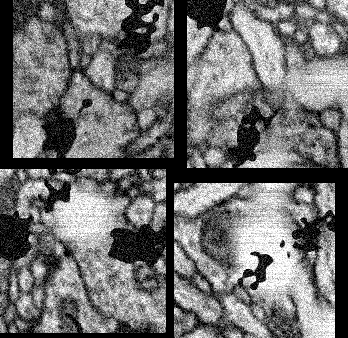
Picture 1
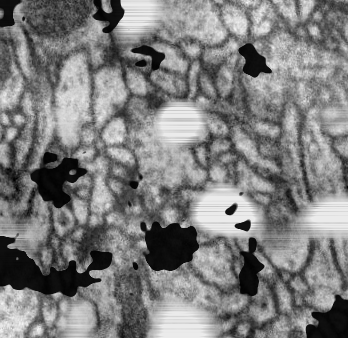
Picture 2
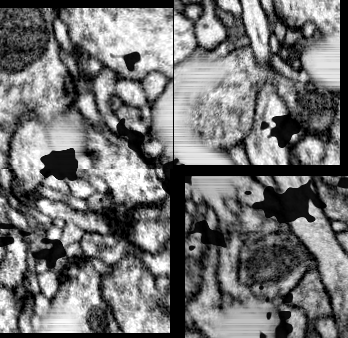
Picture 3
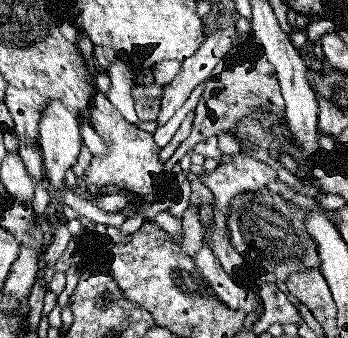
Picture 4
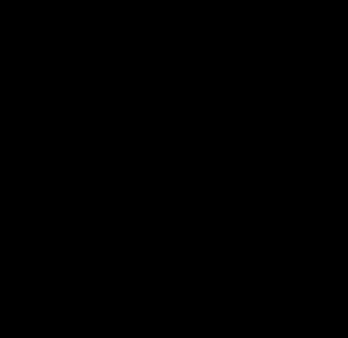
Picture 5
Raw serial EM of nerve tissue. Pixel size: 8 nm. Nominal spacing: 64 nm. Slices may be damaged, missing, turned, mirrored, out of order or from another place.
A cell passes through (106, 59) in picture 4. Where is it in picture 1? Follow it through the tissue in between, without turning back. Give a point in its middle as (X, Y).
(90, 45)

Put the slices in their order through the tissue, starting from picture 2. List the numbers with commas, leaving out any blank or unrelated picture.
2, 3, 4, 1

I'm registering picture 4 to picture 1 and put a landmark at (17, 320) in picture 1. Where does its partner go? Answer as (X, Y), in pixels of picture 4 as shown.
(46, 330)

